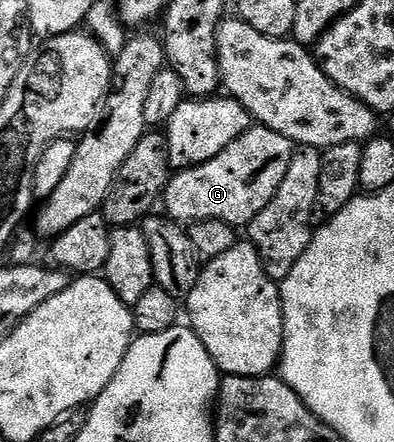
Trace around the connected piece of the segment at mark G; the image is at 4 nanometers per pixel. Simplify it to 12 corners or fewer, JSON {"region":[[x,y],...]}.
{"region":[[251,126],[166,184],[176,223],[235,229],[272,201],[296,145]]}

